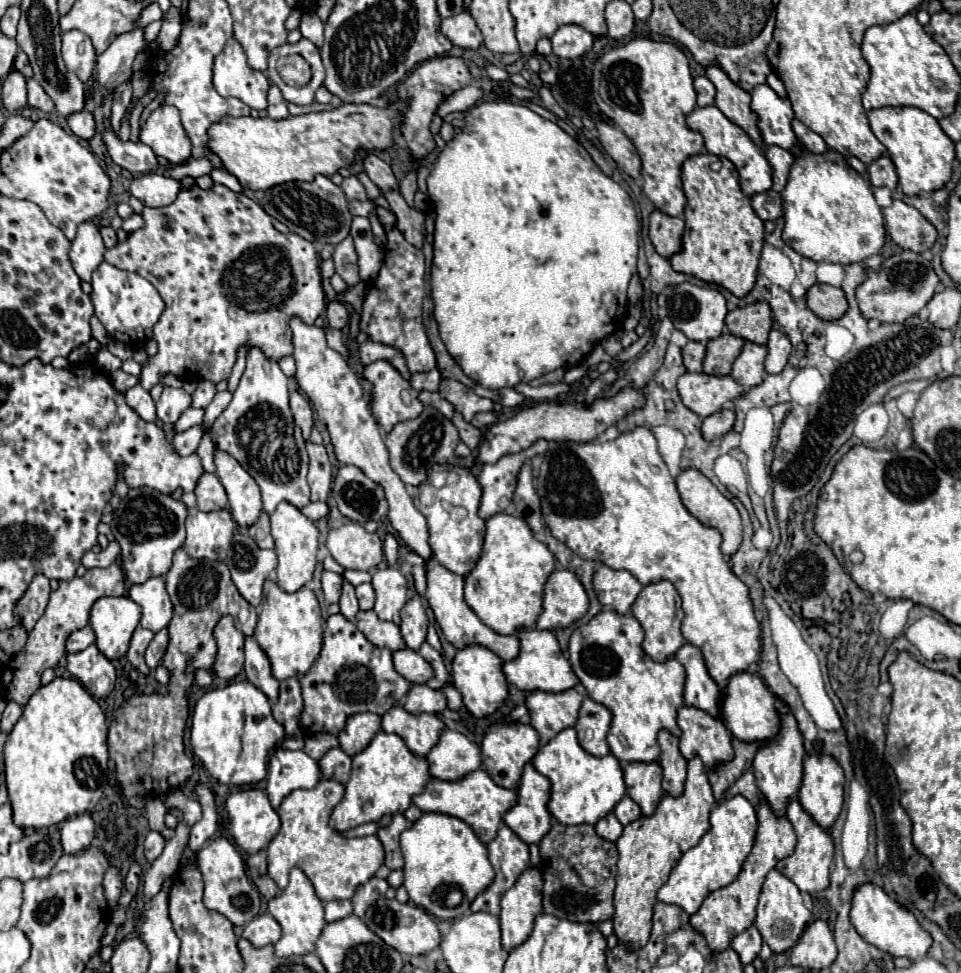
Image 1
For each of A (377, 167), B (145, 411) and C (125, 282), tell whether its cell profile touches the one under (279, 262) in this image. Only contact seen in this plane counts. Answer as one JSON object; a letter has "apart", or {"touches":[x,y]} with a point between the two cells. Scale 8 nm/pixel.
{"A":"apart","B":{"touches":[144,387]},"C":{"touches":[147,281]}}

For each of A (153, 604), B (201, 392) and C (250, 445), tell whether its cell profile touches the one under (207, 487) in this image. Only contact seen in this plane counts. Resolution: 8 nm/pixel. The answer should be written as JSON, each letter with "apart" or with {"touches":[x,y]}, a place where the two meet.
{"A":"apart","B":"apart","C":"apart"}

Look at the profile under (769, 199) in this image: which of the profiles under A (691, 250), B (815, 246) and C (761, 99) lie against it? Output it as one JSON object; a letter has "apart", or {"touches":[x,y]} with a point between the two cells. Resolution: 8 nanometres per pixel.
{"A":{"touches":[754,211]},"B":{"touches":[781,204]},"C":"apart"}

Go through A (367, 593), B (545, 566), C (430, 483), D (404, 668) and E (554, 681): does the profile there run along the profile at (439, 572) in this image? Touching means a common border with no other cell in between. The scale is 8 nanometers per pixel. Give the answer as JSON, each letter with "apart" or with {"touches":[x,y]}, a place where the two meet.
{"A":"apart","B":{"touches":[477,615]},"C":{"touches":[446,567]},"D":"apart","E":{"touches":[518,649]}}

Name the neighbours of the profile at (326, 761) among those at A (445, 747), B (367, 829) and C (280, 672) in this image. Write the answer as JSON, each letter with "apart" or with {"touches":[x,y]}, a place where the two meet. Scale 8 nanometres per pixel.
{"A":"apart","B":"apart","C":"apart"}

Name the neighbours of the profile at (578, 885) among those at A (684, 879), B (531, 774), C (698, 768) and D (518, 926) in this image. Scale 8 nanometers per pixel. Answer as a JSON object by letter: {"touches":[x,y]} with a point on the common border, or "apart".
{"A":"apart","B":{"touches":[547,832]},"C":{"touches":[615,880]},"D":{"touches":[542,888]}}

